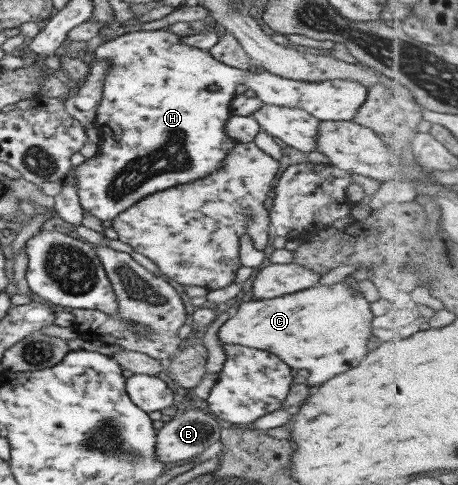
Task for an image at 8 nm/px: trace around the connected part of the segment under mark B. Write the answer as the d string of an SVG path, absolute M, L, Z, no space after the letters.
M195 406L193 409L178 410L170 421L157 430L155 455L165 464L198 457L206 448L219 441L220 431L219 420L214 414L206 414Z

